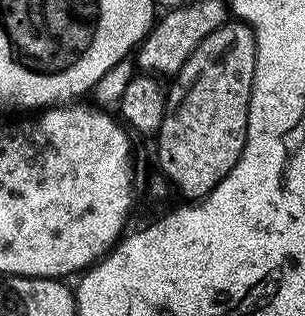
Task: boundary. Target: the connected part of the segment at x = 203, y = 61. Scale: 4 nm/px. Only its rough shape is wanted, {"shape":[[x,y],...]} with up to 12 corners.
{"shape":[[227,22],[184,62],[157,171],[202,200],[246,145],[258,47]]}

